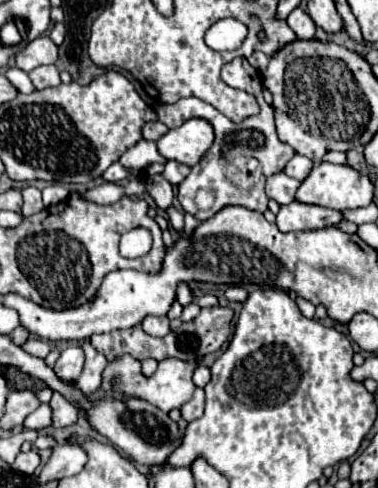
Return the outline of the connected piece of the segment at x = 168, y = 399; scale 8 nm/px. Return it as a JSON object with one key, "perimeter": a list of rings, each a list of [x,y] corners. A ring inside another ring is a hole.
{"perimeter":[[[125,355],[125,357],[109,363],[107,369],[103,371],[103,389],[113,389],[113,391],[121,391],[125,395],[145,399],[145,401],[153,403],[155,407],[165,409],[169,413],[171,409],[181,407],[183,403],[187,403],[193,397],[195,385],[191,381],[191,375],[193,375],[195,367],[197,367],[197,361],[195,363],[185,363],[185,361],[179,361],[179,359],[165,359],[165,361],[159,363],[153,377],[143,377],[141,375],[141,363],[135,361],[133,357],[129,357],[129,355]],[[113,379],[117,379],[115,385],[111,385]]]}

